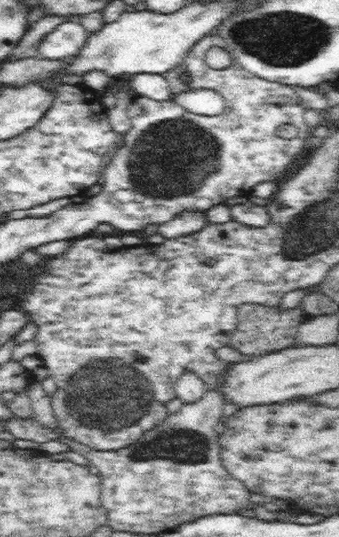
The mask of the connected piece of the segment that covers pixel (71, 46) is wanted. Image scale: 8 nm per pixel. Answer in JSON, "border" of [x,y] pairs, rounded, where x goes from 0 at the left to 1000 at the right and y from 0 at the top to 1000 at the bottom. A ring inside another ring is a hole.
{"border":[[[221,35],[171,45],[147,63],[124,67],[109,82],[109,106],[127,112],[204,112],[224,104],[263,63]]]}

